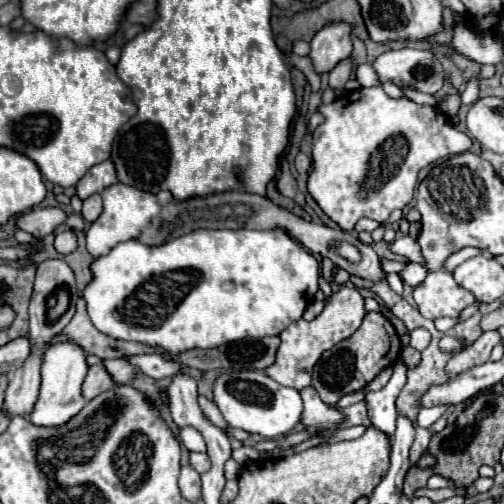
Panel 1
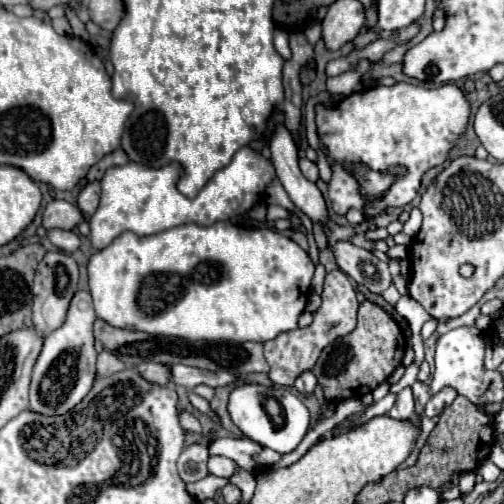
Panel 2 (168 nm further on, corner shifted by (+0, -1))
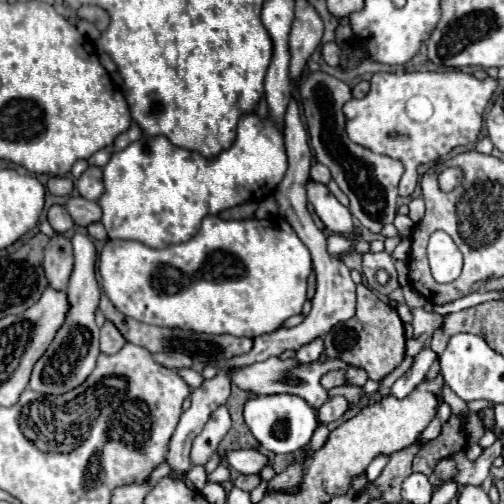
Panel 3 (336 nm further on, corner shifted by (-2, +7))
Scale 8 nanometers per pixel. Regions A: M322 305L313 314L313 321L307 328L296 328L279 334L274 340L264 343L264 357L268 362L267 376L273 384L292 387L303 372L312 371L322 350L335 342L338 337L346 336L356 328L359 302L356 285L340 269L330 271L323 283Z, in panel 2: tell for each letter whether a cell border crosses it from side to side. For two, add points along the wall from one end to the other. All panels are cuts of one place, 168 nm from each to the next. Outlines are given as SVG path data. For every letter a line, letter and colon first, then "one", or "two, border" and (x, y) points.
A: one

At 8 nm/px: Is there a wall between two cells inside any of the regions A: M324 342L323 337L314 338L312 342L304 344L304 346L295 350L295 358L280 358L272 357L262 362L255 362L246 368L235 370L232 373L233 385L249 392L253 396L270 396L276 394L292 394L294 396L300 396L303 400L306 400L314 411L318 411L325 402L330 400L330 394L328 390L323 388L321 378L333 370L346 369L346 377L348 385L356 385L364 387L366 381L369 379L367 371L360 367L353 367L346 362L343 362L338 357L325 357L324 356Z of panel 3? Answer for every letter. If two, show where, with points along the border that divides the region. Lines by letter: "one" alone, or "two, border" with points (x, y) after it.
A: two, border (323, 356), (308, 363), (302, 363), (294, 358)

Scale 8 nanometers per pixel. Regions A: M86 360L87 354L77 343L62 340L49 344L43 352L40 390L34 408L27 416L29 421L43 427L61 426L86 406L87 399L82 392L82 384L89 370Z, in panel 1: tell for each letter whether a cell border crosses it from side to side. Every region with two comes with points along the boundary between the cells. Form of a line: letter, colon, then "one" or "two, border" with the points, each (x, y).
A: one

